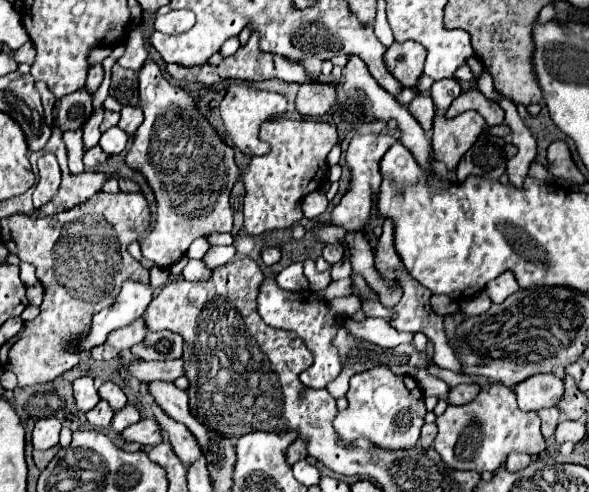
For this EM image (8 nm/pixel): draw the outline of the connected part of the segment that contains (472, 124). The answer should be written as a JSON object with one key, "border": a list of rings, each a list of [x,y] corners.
{"border":[[[465,112],[457,118],[435,116],[433,118],[433,158],[445,162],[449,170],[455,170],[461,156],[475,144],[481,134],[507,136],[509,126],[499,124],[489,128],[485,120],[477,112]]]}

